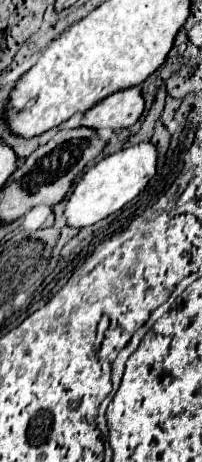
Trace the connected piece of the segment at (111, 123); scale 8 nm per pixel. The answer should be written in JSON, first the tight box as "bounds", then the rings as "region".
{"bounds":[80,87,144,129],"region":[[[132,87],[132,91],[118,91],[116,95],[110,95],[104,99],[104,103],[98,103],[92,107],[92,111],[86,111],[80,125],[90,129],[126,129],[138,121],[138,117],[144,111],[144,99],[140,93],[140,87]]]}

